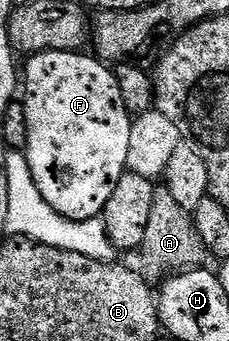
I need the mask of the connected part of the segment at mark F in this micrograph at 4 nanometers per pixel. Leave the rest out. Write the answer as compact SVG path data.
M36 52L30 57L27 69L22 69L21 84L27 87L23 109L27 115L27 147L25 155L33 182L41 190L41 198L70 220L94 220L109 202L117 182L127 171L129 130L132 116L121 102L115 73L94 55L77 52Z

